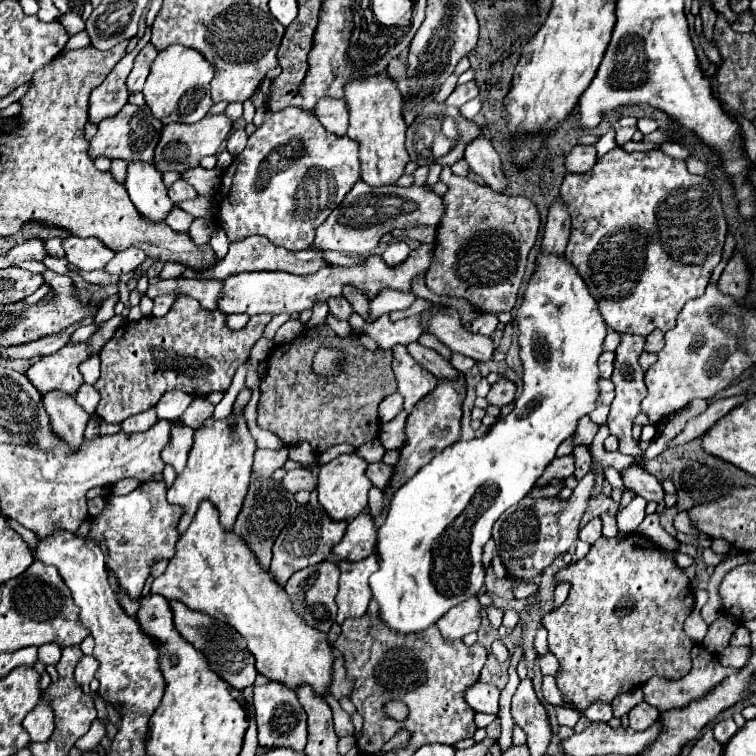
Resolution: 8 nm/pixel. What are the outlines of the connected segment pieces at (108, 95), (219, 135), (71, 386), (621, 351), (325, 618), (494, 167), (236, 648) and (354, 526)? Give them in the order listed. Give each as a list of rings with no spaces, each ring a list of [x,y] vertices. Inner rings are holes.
[[[147,27],[142,40],[140,40],[133,50],[129,54],[123,56],[123,60],[119,60],[119,64],[111,70],[111,74],[103,80],[101,86],[97,86],[93,92],[91,92],[91,98],[89,98],[89,122],[93,124],[99,124],[103,118],[107,116],[115,116],[115,112],[119,112],[119,108],[125,106],[127,102],[127,86],[125,86],[125,80],[133,68],[133,63],[137,52],[146,46],[151,39],[151,28]]]
[[[217,114],[217,116],[205,116],[201,122],[197,124],[165,124],[155,148],[155,158],[153,164],[159,172],[167,172],[167,170],[179,170],[179,172],[187,172],[189,168],[199,166],[201,158],[217,154],[221,142],[227,138],[227,134],[231,132],[231,120],[225,114]],[[183,154],[183,162],[175,156]]]
[[[85,342],[67,344],[59,352],[35,362],[25,372],[25,376],[41,394],[47,394],[53,390],[75,394],[77,388],[83,384],[83,376],[79,374],[79,364],[85,358],[89,358]]]
[[[619,334],[621,342],[615,350],[615,370],[613,370],[613,384],[615,384],[615,400],[611,402],[611,412],[607,418],[607,426],[611,434],[619,438],[619,452],[629,454],[629,456],[641,456],[643,452],[637,448],[637,440],[631,438],[631,428],[633,428],[633,418],[639,414],[639,404],[647,392],[645,382],[643,382],[643,368],[639,366],[639,356],[643,354],[645,338],[643,336],[633,336],[633,334]]]
[[[319,562],[313,566],[307,566],[299,572],[295,572],[289,582],[285,584],[285,592],[291,598],[293,610],[303,616],[303,620],[319,630],[319,632],[329,632],[331,624],[335,624],[335,616],[337,616],[337,604],[335,604],[335,594],[337,594],[337,580],[339,580],[339,566],[335,562]]]
[[[479,134],[465,146],[465,156],[469,168],[479,174],[487,186],[491,186],[495,192],[503,192],[507,186],[507,180],[501,172],[501,160],[499,154],[493,150],[489,138],[485,134]]]
[[[169,600],[171,604],[171,612],[173,612],[173,622],[175,622],[175,630],[189,642],[193,644],[199,652],[203,652],[207,656],[207,662],[211,666],[211,670],[215,674],[219,674],[227,684],[231,684],[237,690],[249,688],[255,682],[257,670],[255,670],[255,658],[247,648],[247,640],[229,624],[215,620],[213,616],[205,614],[205,612],[197,612],[191,610],[189,606],[185,606],[179,600]]]
[[[363,512],[349,522],[345,536],[331,552],[339,560],[357,562],[375,552],[375,538],[377,538],[377,530],[373,526],[373,518],[367,512]]]

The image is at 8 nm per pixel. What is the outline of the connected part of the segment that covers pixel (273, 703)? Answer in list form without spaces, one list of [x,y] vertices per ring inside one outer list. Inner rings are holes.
[[[269,682],[265,686],[253,688],[255,700],[255,716],[257,716],[257,730],[259,730],[259,746],[261,748],[293,748],[295,752],[303,752],[307,744],[307,714],[299,704],[295,692],[291,688],[281,686],[279,682]]]

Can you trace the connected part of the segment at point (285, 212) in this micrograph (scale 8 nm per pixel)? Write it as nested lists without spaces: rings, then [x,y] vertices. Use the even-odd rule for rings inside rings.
[[[285,108],[265,116],[261,128],[249,136],[247,148],[235,156],[233,164],[223,172],[221,190],[217,194],[219,202],[219,226],[225,230],[231,242],[241,240],[251,234],[267,236],[275,246],[299,250],[313,244],[315,228],[333,212],[345,194],[361,176],[359,162],[359,142],[349,140],[349,136],[337,136],[327,132],[319,120],[303,108]]]

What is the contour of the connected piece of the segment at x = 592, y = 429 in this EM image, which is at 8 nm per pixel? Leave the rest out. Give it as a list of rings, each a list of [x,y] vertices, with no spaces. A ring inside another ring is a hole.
[[[583,416],[577,424],[577,430],[575,430],[575,444],[587,444],[593,440],[595,432],[597,432],[597,424],[589,418],[589,416]]]

